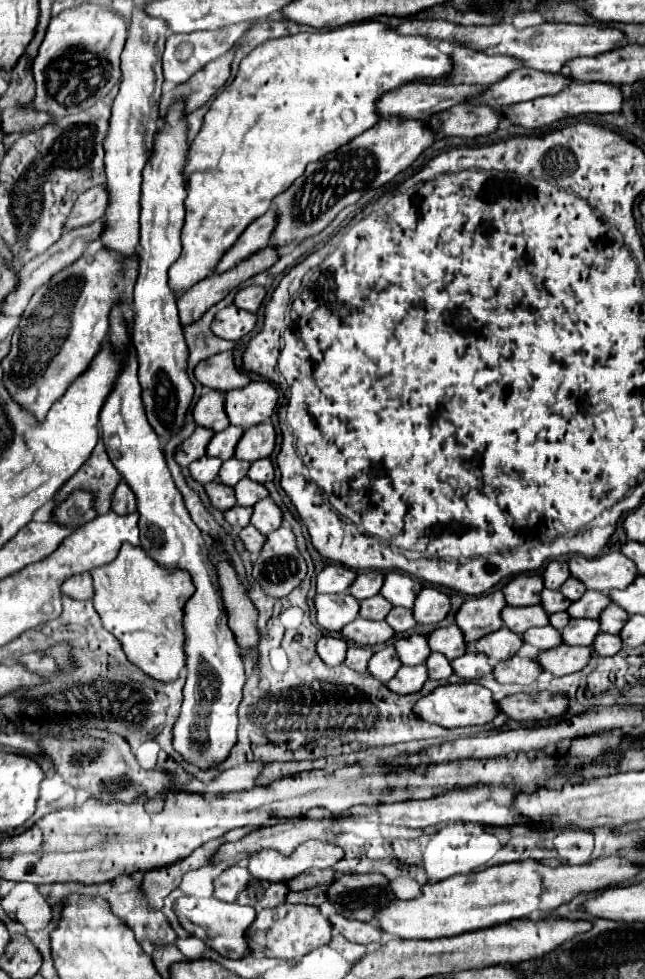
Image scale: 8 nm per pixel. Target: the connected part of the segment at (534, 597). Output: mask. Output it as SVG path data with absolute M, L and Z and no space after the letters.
M519 574L513 576L507 586L501 588L505 602L509 606L533 606L541 602L543 578L539 574Z

